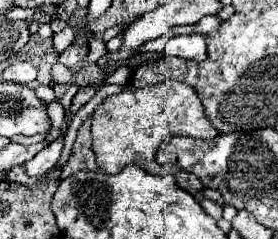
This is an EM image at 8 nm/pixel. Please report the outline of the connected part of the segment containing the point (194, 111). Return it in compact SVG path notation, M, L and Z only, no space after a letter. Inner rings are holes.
M163 81L149 87L135 87L127 83L121 93L107 97L93 113L93 151L97 155L97 165L105 173L117 173L127 163L145 167L147 173L159 175L162 166L157 161L157 151L161 143L171 135L189 135L201 139L213 139L219 131L205 117L201 99L193 87L179 81ZM127 107L135 107L133 111Z

